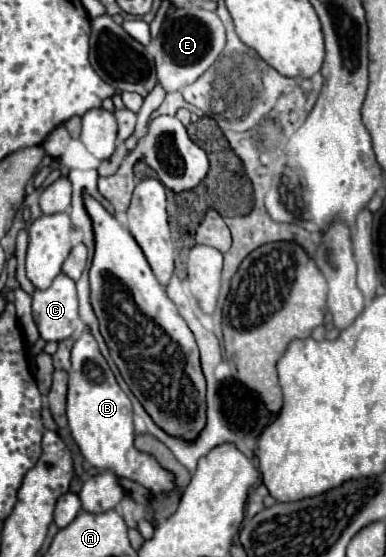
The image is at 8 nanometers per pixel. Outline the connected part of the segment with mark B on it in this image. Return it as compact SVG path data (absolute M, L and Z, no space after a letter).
M89 326L75 340L71 350L67 391L67 420L71 435L75 438L83 458L99 472L111 470L123 478L131 478L145 486L149 492L169 492L173 488L171 474L159 468L157 460L139 452L133 446L133 406L129 396L119 388L107 360L103 358L97 340Z

